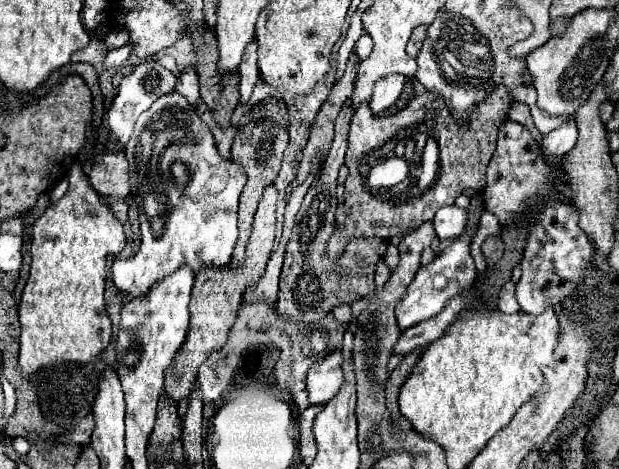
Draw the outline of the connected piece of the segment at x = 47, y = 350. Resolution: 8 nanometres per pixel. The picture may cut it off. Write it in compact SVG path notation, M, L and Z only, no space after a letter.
M75 162L69 170L69 190L33 226L33 262L19 302L19 368L23 374L59 362L89 362L109 346L111 320L103 296L105 266L107 256L119 254L127 242L121 222L101 202L81 164Z

